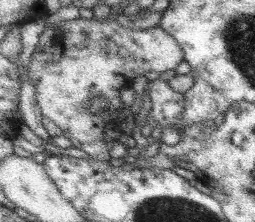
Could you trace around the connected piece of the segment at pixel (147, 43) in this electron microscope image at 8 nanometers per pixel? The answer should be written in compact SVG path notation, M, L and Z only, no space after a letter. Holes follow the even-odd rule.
M109 17L103 21L63 21L57 30L61 42L47 48L37 46L28 66L27 77L34 85L37 104L42 116L61 128L73 148L82 149L92 160L108 162L110 150L103 141L103 130L115 118L117 109L125 105L121 89L131 87L135 77L175 71L183 62L181 48L161 28L123 29ZM97 97L105 97L107 106L93 112L89 103Z

